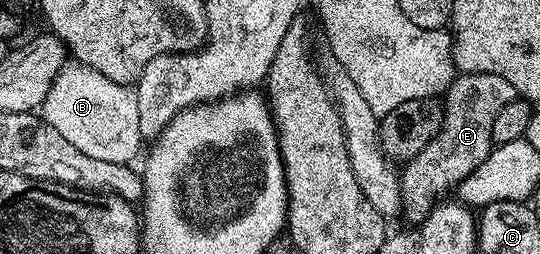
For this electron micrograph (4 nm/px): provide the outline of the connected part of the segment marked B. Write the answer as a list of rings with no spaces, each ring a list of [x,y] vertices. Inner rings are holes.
[[[65,64],[50,84],[42,117],[74,148],[94,160],[127,165],[135,158],[142,139],[138,128],[138,96],[131,85],[110,80],[89,66]]]

